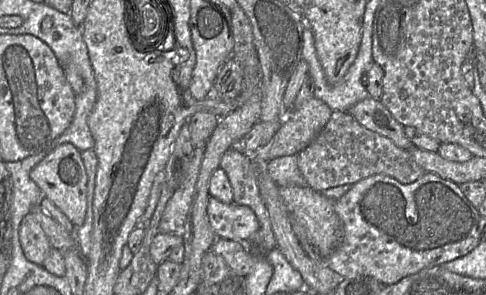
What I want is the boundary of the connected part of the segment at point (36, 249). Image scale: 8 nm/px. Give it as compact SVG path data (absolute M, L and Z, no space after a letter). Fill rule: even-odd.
M28 213L22 219L19 239L27 260L43 267L43 262L50 253L52 246L33 213Z

